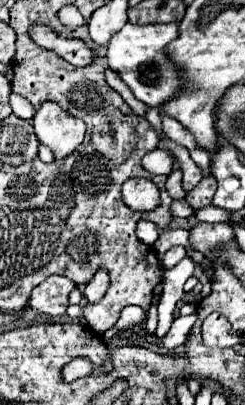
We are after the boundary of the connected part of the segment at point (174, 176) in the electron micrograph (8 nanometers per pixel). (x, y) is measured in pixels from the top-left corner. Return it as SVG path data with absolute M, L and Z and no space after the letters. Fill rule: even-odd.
M174 170L174 172L168 176L168 180L166 180L166 190L168 190L168 194L170 194L172 198L184 198L184 196L186 196L186 192L184 192L184 188L182 188L182 172L180 172L180 170Z

